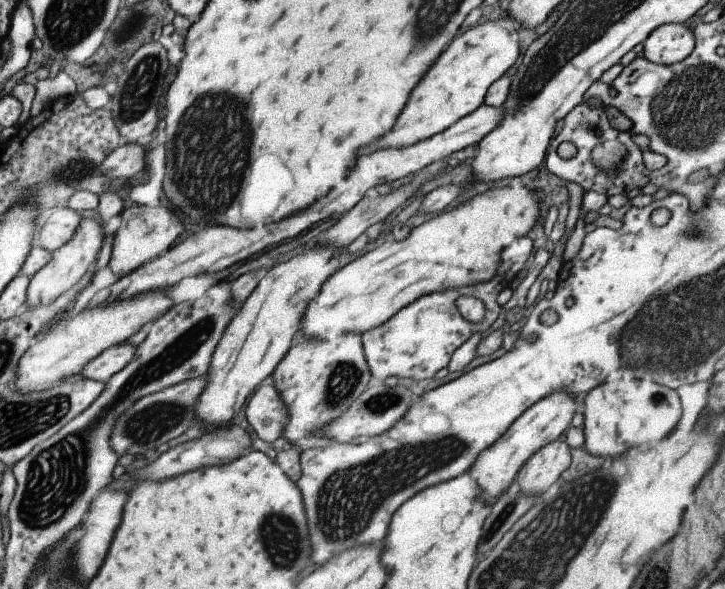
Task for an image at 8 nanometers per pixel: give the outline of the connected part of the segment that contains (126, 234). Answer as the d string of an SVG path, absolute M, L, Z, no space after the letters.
M134 204L121 212L119 218L119 227L113 234L107 266L120 277L164 253L171 246L171 242L177 240L177 236L183 232L183 224L179 218L162 205L150 207Z

